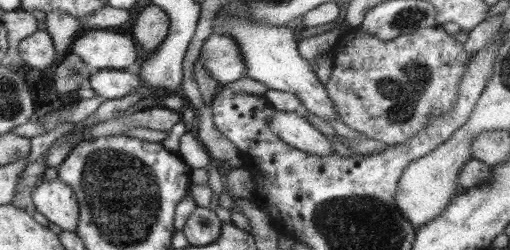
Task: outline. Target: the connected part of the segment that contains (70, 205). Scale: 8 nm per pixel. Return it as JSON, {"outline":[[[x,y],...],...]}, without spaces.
{"outline":[[[59,178],[42,181],[31,192],[36,210],[60,226],[62,230],[74,232],[79,219],[79,204],[72,188]]]}

